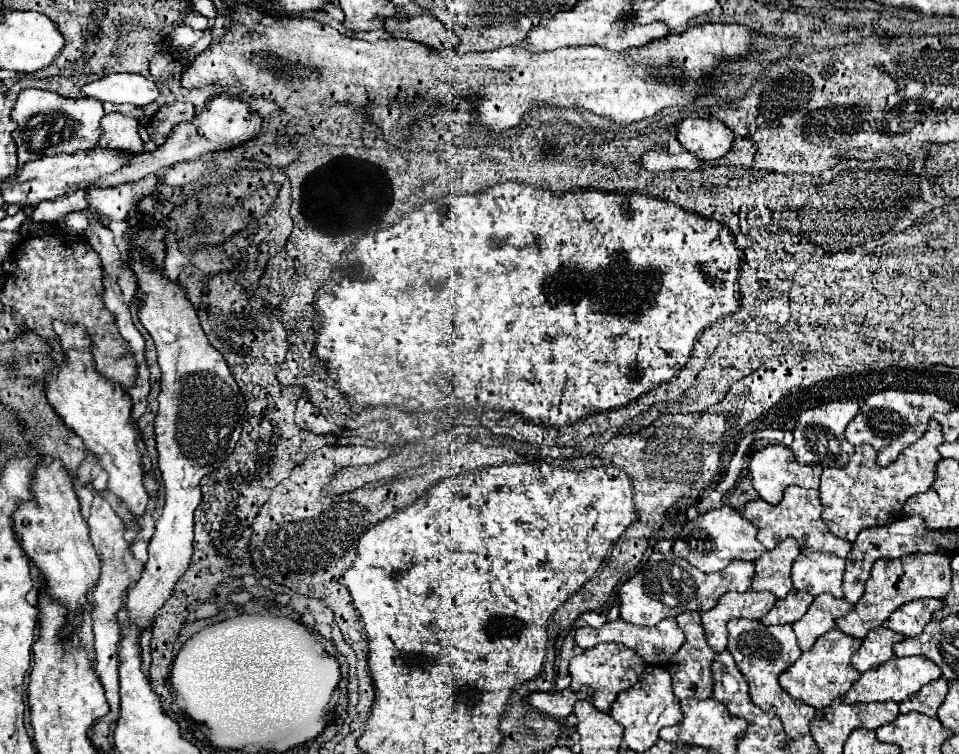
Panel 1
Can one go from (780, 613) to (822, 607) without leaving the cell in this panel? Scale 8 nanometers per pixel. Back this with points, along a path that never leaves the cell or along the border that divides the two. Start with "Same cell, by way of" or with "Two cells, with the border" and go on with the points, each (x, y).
Two cells, with the border (792, 625), (796, 621), (799, 621), (808, 612), (808, 609), (811, 608), (811, 604), (814, 602), (815, 598)

